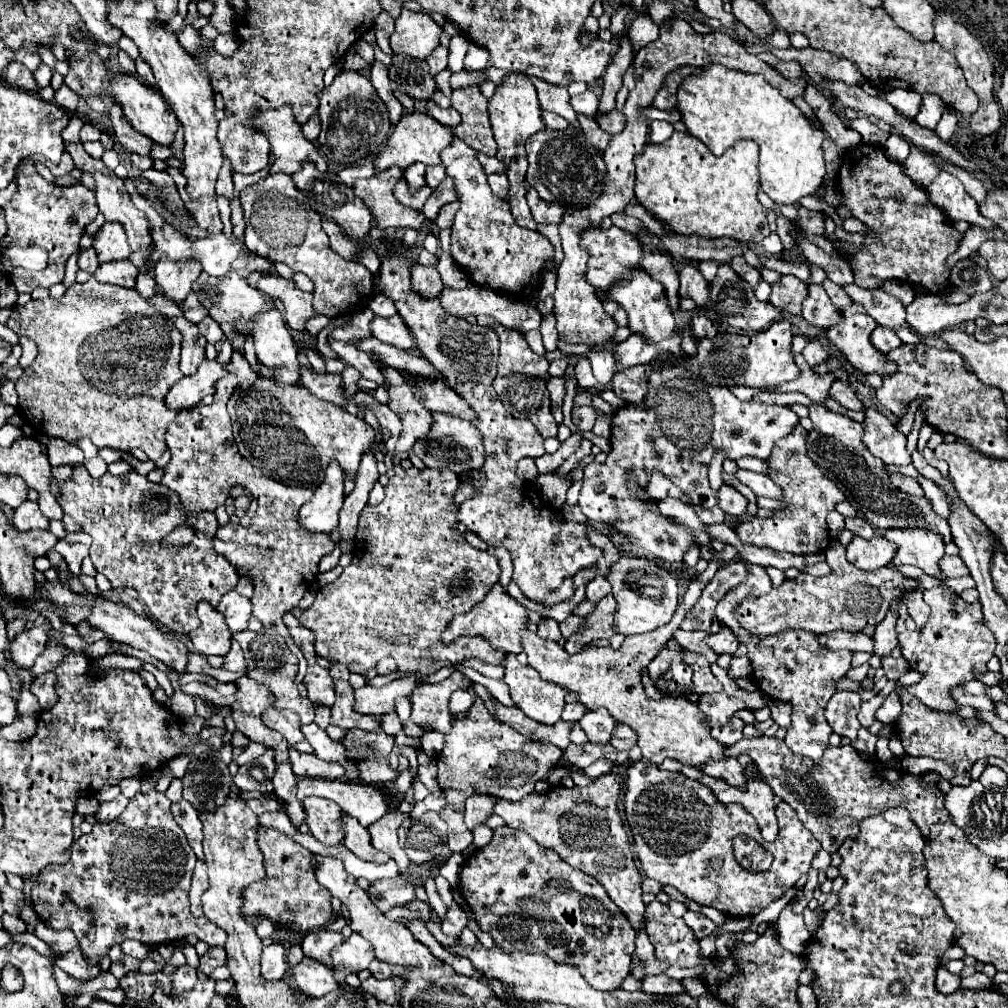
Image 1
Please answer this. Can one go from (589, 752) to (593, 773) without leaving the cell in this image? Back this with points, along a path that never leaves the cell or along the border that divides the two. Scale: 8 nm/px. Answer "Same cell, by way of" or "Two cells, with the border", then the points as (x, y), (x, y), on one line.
Two cells, with the border (582, 771), (583, 769), (589, 767), (591, 764), (599, 760), (600, 758), (607, 758), (608, 760), (611, 760), (619, 766)

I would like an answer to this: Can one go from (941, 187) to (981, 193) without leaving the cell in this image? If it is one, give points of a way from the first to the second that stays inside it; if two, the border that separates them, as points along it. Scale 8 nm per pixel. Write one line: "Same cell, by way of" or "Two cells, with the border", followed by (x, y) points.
Two cells, with the border (942, 162), (943, 167), (963, 183), (965, 191), (980, 206)

